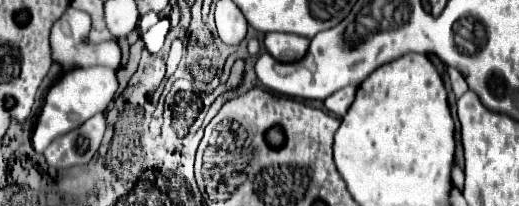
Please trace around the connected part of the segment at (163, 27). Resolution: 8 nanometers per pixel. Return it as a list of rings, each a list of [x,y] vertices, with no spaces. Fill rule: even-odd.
[[[168,18],[161,19],[157,24],[152,26],[146,32],[140,32],[140,37],[144,41],[146,49],[152,53],[152,38],[156,38],[156,44],[158,44],[156,50],[161,50],[166,38],[166,35],[170,29],[170,21]]]

